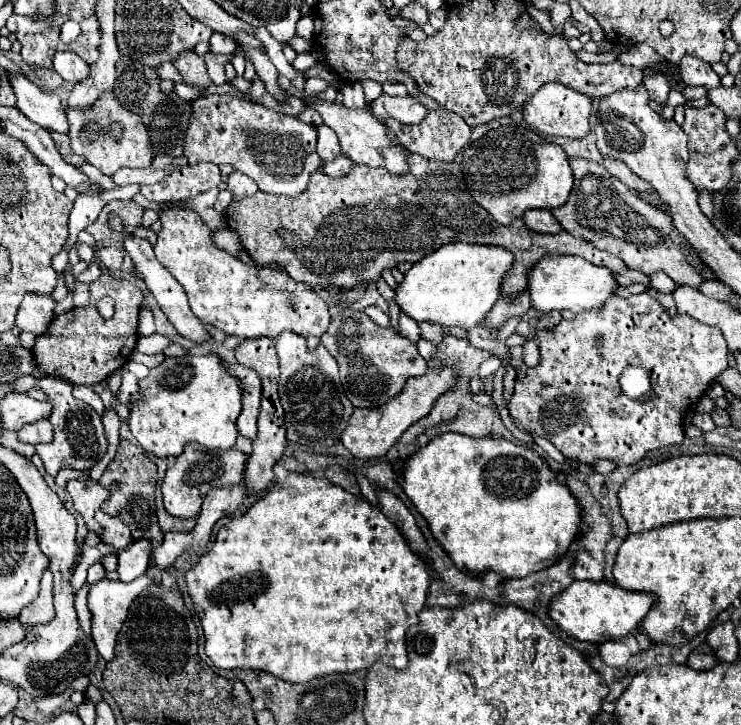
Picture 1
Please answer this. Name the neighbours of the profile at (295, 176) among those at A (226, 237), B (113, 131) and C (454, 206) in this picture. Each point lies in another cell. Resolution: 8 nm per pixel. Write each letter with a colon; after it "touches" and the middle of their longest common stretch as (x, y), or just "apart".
A: apart
B: touches (182, 145)
C: touches (290, 196)

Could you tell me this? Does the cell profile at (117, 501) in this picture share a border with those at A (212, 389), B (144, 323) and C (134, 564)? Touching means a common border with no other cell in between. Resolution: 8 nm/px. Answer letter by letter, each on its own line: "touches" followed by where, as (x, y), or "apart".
A: touches (141, 448)
B: apart
C: touches (145, 539)

